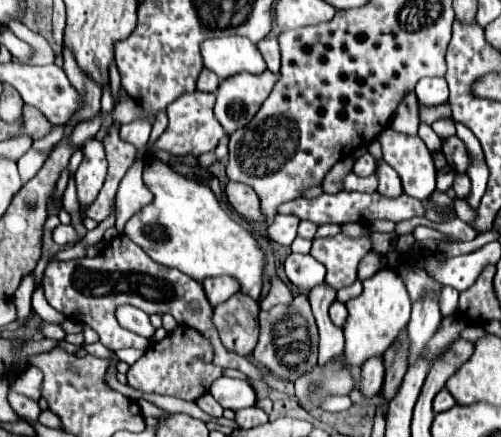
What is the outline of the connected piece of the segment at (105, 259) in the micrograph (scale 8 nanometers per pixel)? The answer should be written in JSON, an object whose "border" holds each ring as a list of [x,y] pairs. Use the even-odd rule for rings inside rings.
{"border":[[[122,234],[116,236],[112,242],[114,244],[106,244],[104,252],[94,258],[50,260],[42,276],[48,304],[68,318],[72,316],[74,322],[88,324],[94,332],[98,332],[100,342],[114,352],[120,348],[148,348],[146,338],[118,326],[114,318],[114,310],[118,306],[130,304],[144,310],[146,314],[184,314],[184,318],[190,318],[190,326],[198,332],[204,332],[204,336],[208,336],[208,340],[212,342],[216,352],[214,364],[220,364],[222,368],[236,368],[244,372],[248,380],[264,380],[264,370],[260,366],[250,362],[246,356],[226,350],[220,342],[216,326],[212,324],[212,306],[200,282],[188,278],[186,274],[180,274],[178,270],[170,270],[162,264],[156,264],[138,244],[134,244]]]}

